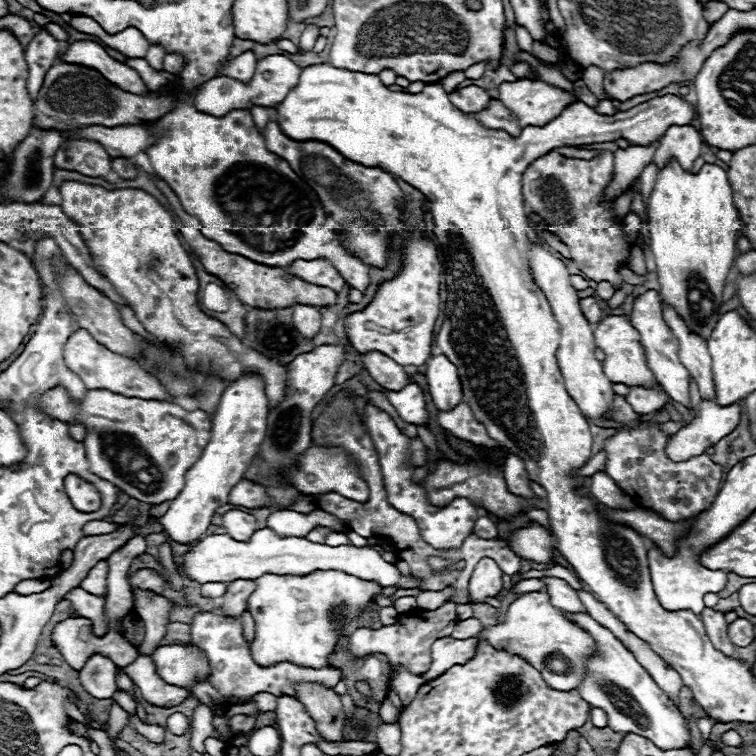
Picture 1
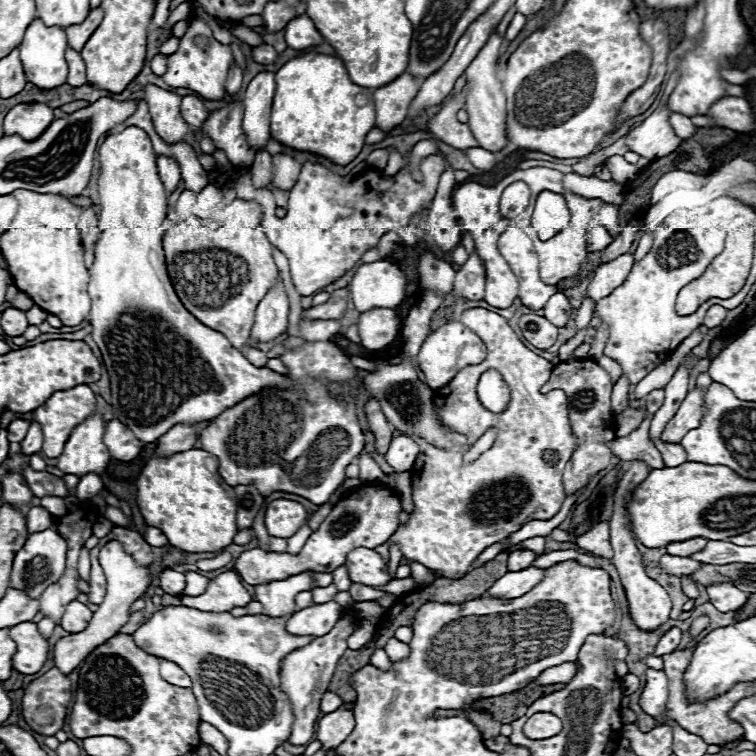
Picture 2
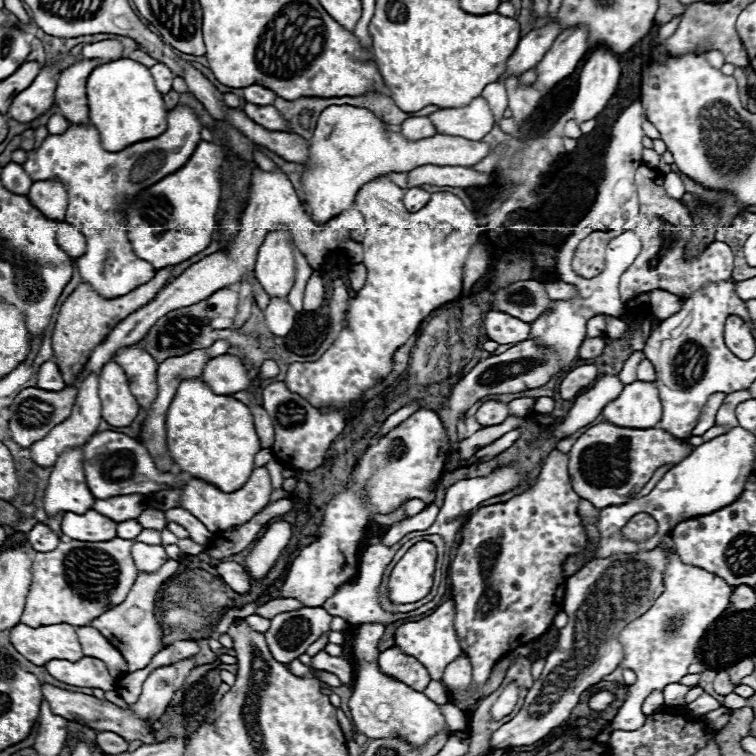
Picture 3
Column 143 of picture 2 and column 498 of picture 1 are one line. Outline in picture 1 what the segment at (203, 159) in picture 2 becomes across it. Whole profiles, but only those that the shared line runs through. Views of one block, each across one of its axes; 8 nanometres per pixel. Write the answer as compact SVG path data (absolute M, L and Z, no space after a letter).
M528 78L518 82L504 82L500 84L498 92L498 100L518 116L522 126L548 124L548 120L560 116L568 104L580 100L574 92L566 92L542 80Z

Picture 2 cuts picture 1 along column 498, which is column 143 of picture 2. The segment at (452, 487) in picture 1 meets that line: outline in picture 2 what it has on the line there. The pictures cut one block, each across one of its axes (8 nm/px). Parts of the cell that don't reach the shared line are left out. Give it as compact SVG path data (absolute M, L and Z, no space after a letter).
M184 450L168 458L152 458L138 476L138 508L148 526L162 530L174 548L190 554L220 552L232 544L238 527L238 499L234 488L204 466L211 454L204 450Z

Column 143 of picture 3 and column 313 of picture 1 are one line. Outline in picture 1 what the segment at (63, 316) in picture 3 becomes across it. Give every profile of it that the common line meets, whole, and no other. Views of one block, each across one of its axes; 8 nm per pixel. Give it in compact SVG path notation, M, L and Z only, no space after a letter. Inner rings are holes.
M156 178L156 186L168 198L176 218L180 220L180 234L184 236L184 240L192 248L192 252L200 258L200 262L204 264L206 272L218 276L236 294L236 298L242 304L252 306L252 308L288 308L288 306L294 306L294 304L312 304L312 306L318 306L318 308L326 308L326 306L334 306L336 304L336 300L338 300L336 292L332 292L328 288L322 288L322 286L316 286L316 284L308 284L308 282L304 282L300 278L294 278L288 272L284 272L282 268L256 264L256 262L252 262L252 260L248 260L244 256L230 254L218 242L212 242L212 240L204 238L200 234L198 220L184 212L178 196L170 190L170 186L166 182L162 182L160 178ZM288 278L292 278L292 280L288 280Z

